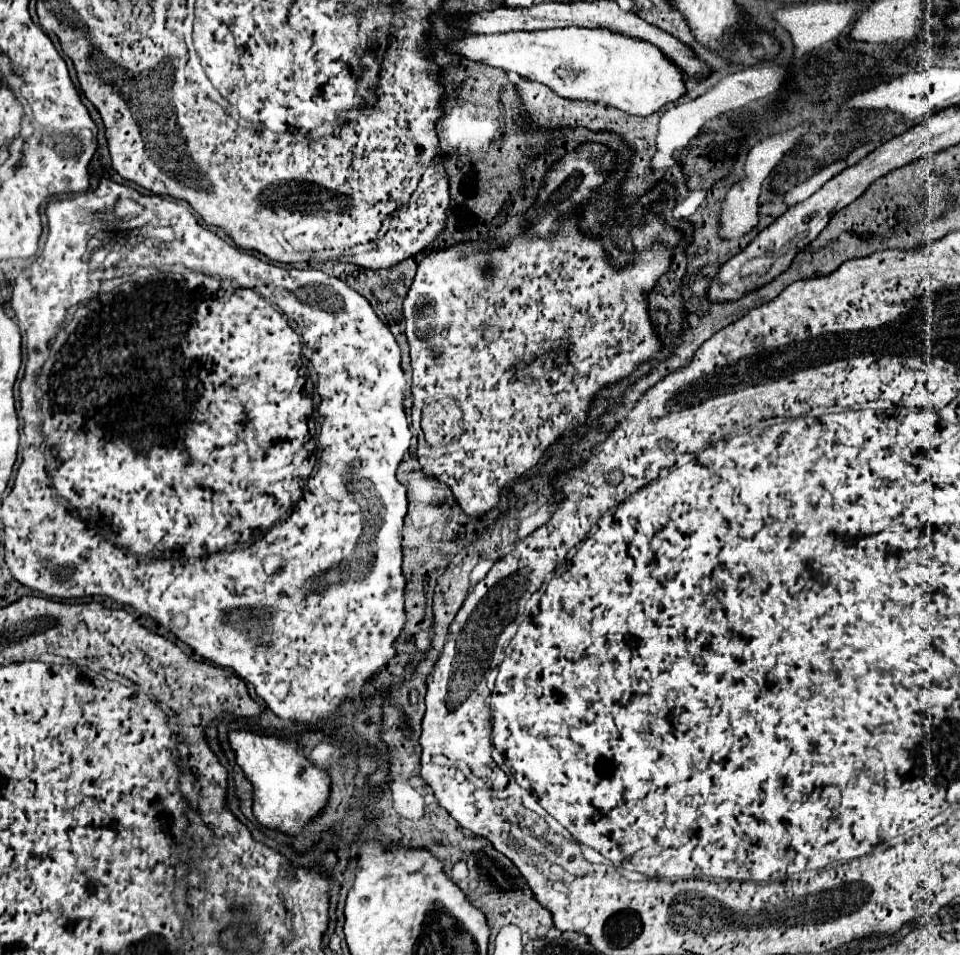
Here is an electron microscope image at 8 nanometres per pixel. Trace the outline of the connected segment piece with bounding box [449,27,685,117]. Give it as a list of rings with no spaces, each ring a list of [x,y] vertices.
[[[601,27],[473,35],[451,43],[449,51],[499,67],[507,73],[517,73],[529,81],[543,83],[565,99],[603,103],[639,117],[649,117],[663,105],[685,95],[683,71],[659,47]]]

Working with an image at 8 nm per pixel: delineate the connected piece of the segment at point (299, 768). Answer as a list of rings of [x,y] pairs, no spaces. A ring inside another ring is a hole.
[[[243,731],[229,733],[229,741],[237,753],[237,763],[245,771],[247,779],[253,783],[253,813],[257,821],[265,827],[297,835],[303,829],[303,825],[323,809],[329,797],[331,781],[327,773],[313,767],[309,759],[301,755],[297,743]]]

